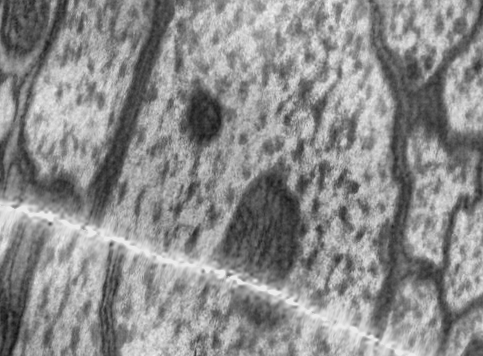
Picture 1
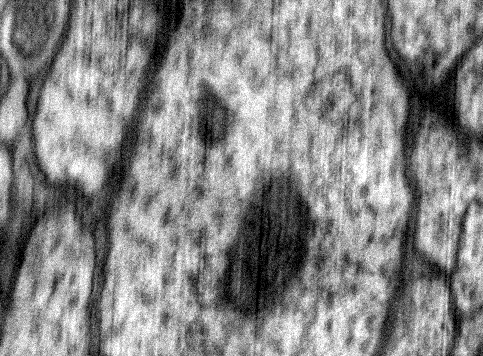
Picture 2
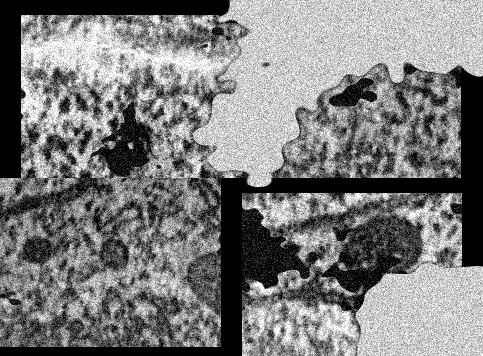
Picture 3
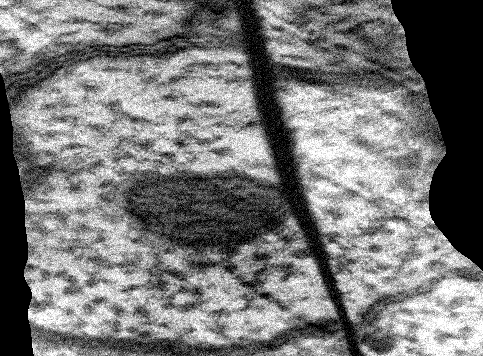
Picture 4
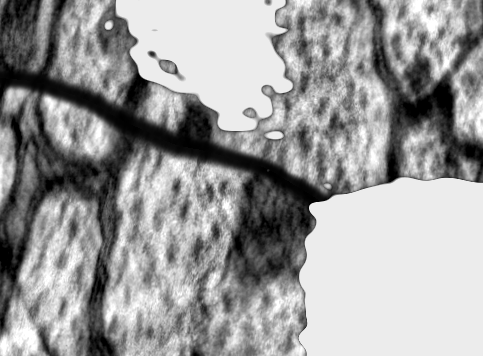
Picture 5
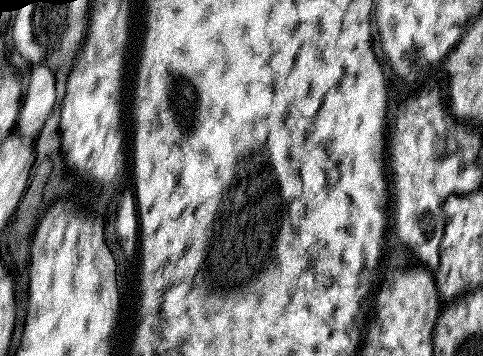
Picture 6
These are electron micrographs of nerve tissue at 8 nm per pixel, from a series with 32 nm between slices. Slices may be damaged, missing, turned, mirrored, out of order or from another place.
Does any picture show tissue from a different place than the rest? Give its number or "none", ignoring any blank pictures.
3

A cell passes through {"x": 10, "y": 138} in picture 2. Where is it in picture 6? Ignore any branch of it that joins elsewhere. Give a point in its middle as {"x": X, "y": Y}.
{"x": 36, "y": 105}

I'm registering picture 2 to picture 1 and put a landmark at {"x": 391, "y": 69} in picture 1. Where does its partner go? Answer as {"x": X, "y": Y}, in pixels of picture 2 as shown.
{"x": 402, "y": 74}

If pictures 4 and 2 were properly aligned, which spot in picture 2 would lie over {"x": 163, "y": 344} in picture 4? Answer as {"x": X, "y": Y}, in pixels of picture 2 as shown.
{"x": 389, "y": 297}

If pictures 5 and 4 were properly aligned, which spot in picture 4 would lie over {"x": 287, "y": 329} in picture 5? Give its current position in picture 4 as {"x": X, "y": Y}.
{"x": 88, "y": 243}

